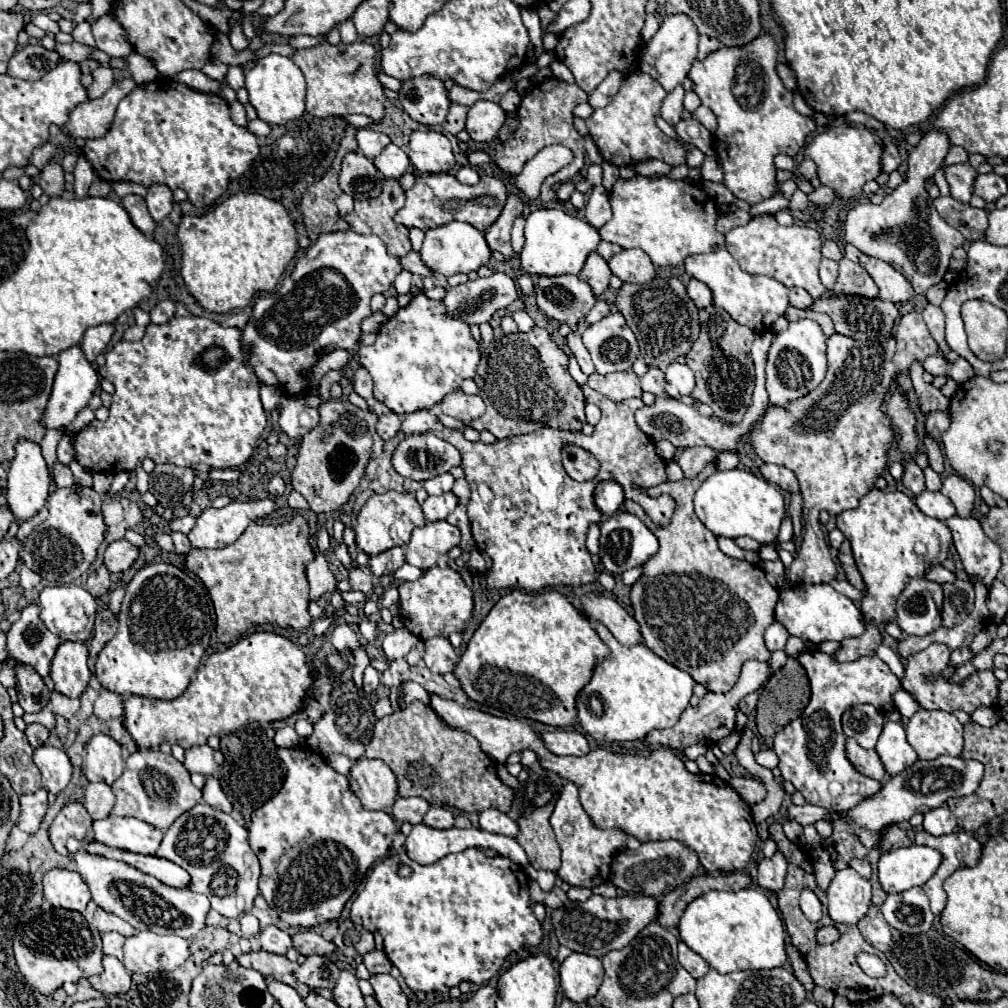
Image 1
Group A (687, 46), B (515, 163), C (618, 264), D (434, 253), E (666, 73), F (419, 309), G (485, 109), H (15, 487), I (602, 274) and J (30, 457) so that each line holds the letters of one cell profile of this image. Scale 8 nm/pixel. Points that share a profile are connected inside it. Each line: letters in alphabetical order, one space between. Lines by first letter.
A E
B
C
D
F
G
H J
I

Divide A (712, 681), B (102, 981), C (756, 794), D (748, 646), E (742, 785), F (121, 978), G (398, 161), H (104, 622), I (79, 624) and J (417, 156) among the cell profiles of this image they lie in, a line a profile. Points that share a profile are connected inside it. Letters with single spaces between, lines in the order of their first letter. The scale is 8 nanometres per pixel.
A D
B F
C E
G
H
I
J

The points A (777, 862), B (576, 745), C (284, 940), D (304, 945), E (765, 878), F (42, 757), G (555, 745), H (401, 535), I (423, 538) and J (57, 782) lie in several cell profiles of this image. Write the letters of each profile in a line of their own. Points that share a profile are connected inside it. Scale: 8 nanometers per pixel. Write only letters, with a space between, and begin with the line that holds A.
A E
B G
C
D
F J
H
I

